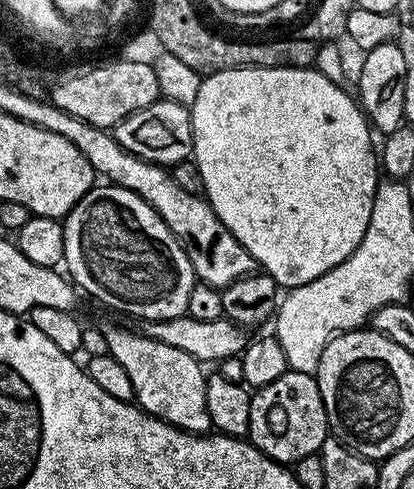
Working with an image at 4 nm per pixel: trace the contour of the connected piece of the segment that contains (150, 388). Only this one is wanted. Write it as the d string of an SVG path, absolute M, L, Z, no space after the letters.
M124 325L103 326L106 335L108 356L118 359L130 375L132 396L151 417L162 419L168 425L185 429L187 433L207 434L212 429L210 411L206 411L206 372L205 366L196 361L186 351L170 347L158 339L150 339L143 331L136 333Z

